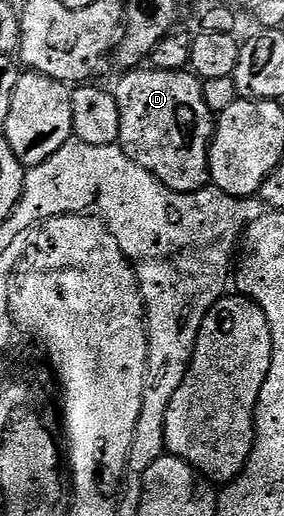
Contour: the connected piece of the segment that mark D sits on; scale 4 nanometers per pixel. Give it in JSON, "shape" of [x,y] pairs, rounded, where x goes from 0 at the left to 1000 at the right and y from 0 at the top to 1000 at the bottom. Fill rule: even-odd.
{"shape":[[[489,128],[440,141],[444,149],[394,171],[401,188],[408,190],[408,205],[423,205],[423,260],[415,262],[415,279],[437,291],[437,298],[451,298],[451,306],[465,306],[465,314],[479,314],[479,322],[493,322],[507,329],[521,329],[521,337],[535,337],[577,360],[627,372],[690,372],[708,364],[739,357],[739,271],[754,266],[754,242],[761,238],[757,219],[732,213],[732,205],[711,188],[711,157],[665,136],[623,140],[620,136],[563,136],[525,128]]]}

